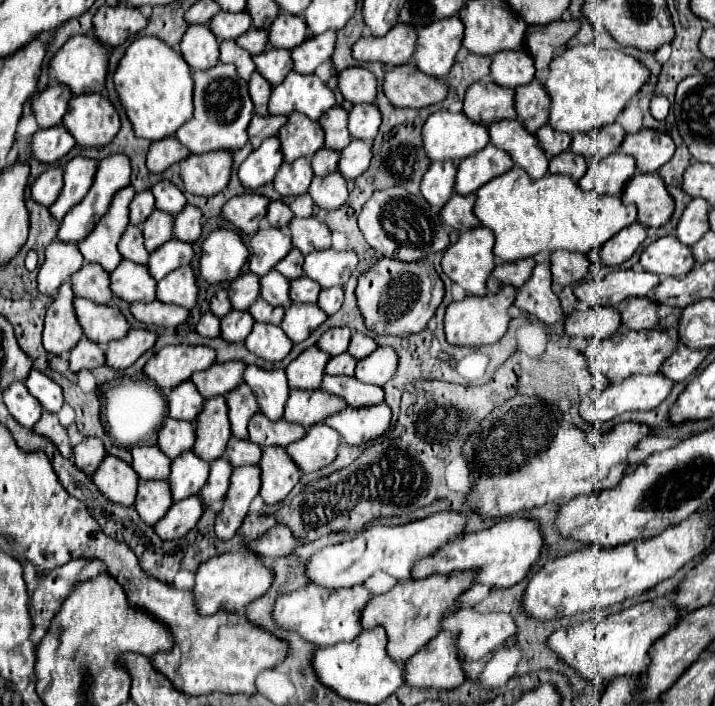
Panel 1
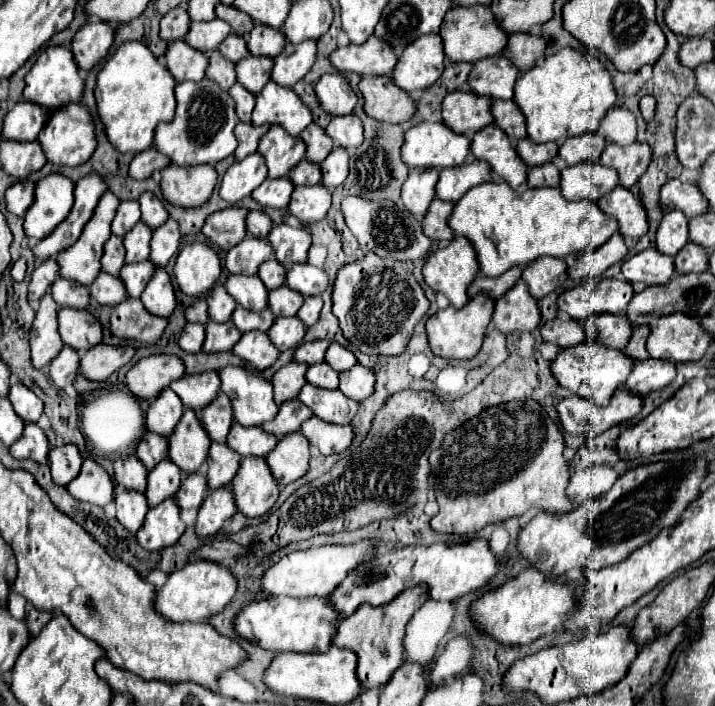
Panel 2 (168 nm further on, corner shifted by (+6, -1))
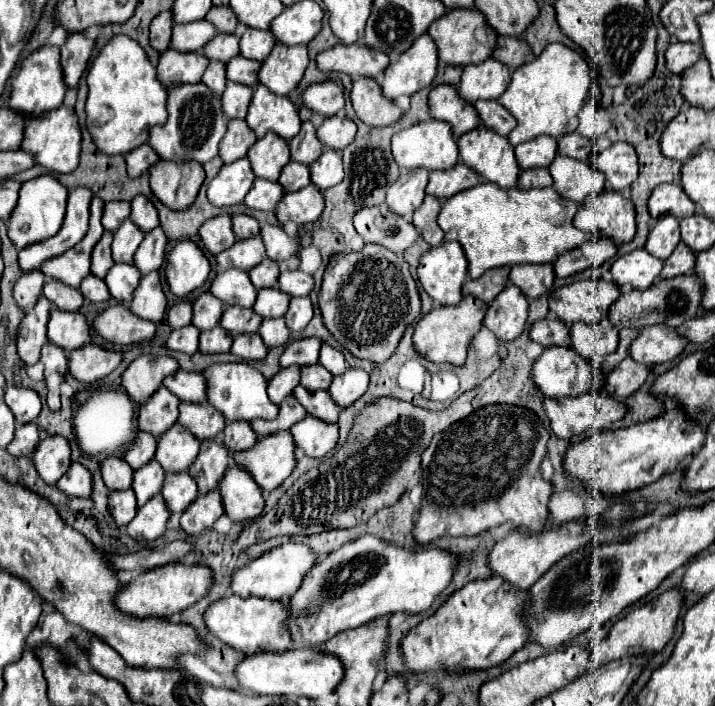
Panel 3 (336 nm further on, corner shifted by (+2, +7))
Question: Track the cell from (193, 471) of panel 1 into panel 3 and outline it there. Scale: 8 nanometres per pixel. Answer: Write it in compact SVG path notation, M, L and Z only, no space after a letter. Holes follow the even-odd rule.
M150 460L144 468L136 470L134 474L134 482L132 482L132 490L136 492L136 500L138 506L144 506L152 496L156 496L164 484L164 468L160 468L160 464L156 464L154 460Z

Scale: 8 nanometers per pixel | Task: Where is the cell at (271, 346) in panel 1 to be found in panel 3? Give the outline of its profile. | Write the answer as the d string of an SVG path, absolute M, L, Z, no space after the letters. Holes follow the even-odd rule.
M252 334L252 336L236 336L230 352L244 360L264 360L270 350L260 340L260 334Z

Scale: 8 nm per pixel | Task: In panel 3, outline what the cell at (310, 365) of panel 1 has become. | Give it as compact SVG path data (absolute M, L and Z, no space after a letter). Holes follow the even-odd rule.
M282 368L268 382L268 396L274 404L280 404L300 384L300 368Z

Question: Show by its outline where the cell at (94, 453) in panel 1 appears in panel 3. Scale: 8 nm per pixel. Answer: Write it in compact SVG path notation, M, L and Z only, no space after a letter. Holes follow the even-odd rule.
M62 436L44 438L32 454L34 466L46 484L56 484L70 468L70 442Z

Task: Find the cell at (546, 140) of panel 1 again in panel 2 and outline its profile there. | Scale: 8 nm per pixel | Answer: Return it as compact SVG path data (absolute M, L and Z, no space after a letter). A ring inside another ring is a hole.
M524 138L524 140L518 140L516 152L530 168L534 168L534 166L542 166L542 164L552 162L552 158L558 154L558 144L556 142L532 144L532 140Z

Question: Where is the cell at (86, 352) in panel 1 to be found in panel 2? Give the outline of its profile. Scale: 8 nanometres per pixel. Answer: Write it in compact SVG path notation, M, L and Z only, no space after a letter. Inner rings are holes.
M62 346L62 350L58 352L58 356L48 366L48 374L50 374L52 384L58 390L64 390L66 384L74 382L74 378L78 374L78 364L80 364L78 354L72 352L72 348Z

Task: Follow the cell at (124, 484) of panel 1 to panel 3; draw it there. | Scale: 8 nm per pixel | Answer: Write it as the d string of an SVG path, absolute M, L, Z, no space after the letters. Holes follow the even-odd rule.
M72 462L68 472L58 480L56 484L66 496L80 496L80 498L90 498L94 490L94 480L92 472L82 466L80 462Z

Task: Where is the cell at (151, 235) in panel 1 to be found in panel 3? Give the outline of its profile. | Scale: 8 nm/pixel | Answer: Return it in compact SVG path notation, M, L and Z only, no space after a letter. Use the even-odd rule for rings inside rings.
M124 220L122 226L114 232L114 242L112 242L112 256L114 262L126 262L132 264L136 248L144 240L144 232L132 224L132 220Z

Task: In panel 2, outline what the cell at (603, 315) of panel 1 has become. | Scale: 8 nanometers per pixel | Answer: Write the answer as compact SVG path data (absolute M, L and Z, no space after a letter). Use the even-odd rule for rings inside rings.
M554 318L554 320L546 322L540 328L540 334L542 334L544 342L552 342L560 348L570 348L570 346L584 342L582 324L576 324L576 320L570 320L570 318L564 318L564 320Z

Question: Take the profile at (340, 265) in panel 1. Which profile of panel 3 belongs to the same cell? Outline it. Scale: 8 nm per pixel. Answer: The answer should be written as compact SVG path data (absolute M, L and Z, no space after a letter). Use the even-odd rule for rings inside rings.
M300 268L284 270L278 278L278 288L290 296L306 296L314 288L314 278L312 274L302 272Z

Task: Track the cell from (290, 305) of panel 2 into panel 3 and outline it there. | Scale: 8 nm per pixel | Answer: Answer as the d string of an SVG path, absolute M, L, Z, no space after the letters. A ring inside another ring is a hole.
M266 288L258 290L258 298L254 304L254 312L258 312L262 318L280 318L288 310L292 296L284 296L278 288Z

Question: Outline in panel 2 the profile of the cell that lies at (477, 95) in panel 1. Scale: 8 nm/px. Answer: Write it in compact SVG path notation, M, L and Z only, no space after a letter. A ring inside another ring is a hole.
M450 92L442 100L442 120L456 134L470 136L492 122L492 116L488 116L488 104L490 100L484 100L474 92Z

